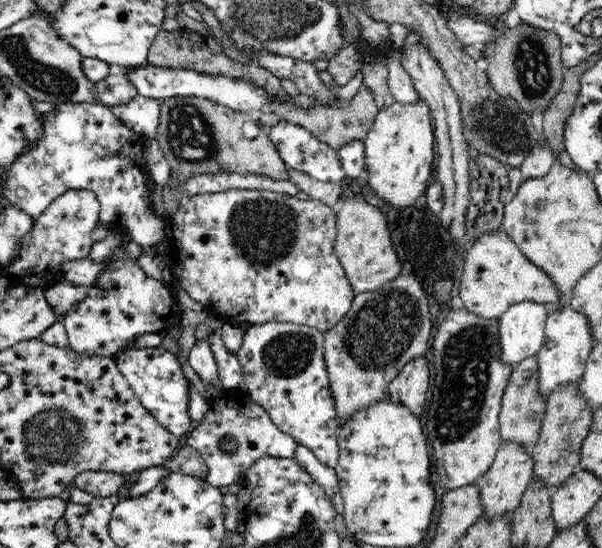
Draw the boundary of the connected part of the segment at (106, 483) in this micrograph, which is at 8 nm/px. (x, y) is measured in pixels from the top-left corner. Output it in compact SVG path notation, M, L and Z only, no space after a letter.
M86 471L80 473L73 482L74 486L87 491L95 497L118 495L129 477L113 472Z

